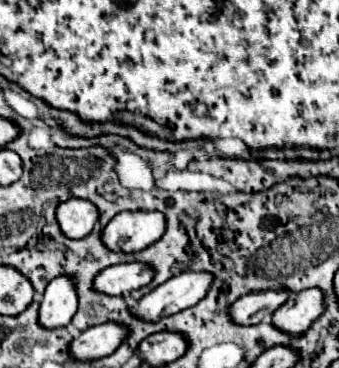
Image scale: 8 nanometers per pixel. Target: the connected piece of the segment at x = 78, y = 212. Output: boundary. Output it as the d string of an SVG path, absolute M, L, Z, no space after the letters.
M68 199L56 209L56 221L68 239L82 239L92 233L98 221L98 209L84 199Z

